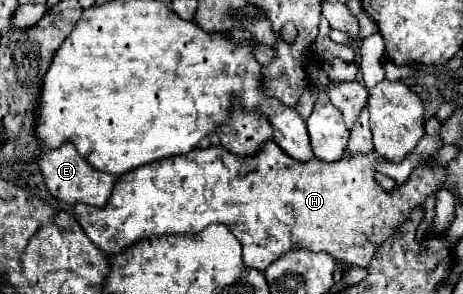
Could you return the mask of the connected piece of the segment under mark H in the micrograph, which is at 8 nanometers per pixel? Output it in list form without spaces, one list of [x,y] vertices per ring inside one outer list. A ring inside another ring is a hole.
[[[267,140],[253,156],[235,156],[222,146],[195,148],[185,156],[163,158],[121,174],[105,206],[93,208],[77,202],[73,206],[73,216],[89,240],[109,256],[121,254],[137,240],[149,236],[193,234],[195,226],[201,226],[203,230],[211,222],[221,222],[225,226],[233,226],[233,234],[245,246],[245,266],[249,268],[265,270],[271,262],[297,248],[305,248],[309,252],[327,252],[337,260],[367,268],[377,248],[389,236],[395,236],[397,228],[407,222],[407,216],[411,216],[415,208],[421,208],[429,196],[435,196],[447,180],[445,166],[431,166],[429,160],[423,160],[403,184],[383,190],[375,180],[375,166],[383,162],[387,160],[377,156],[377,152],[349,154],[333,164],[325,164],[325,160],[317,158],[299,162],[289,158],[273,140]]]

